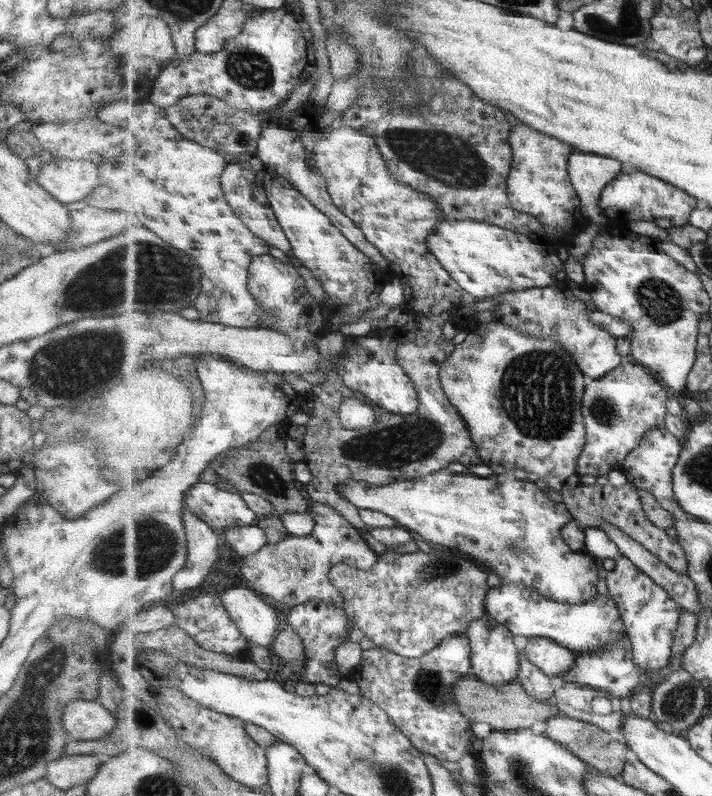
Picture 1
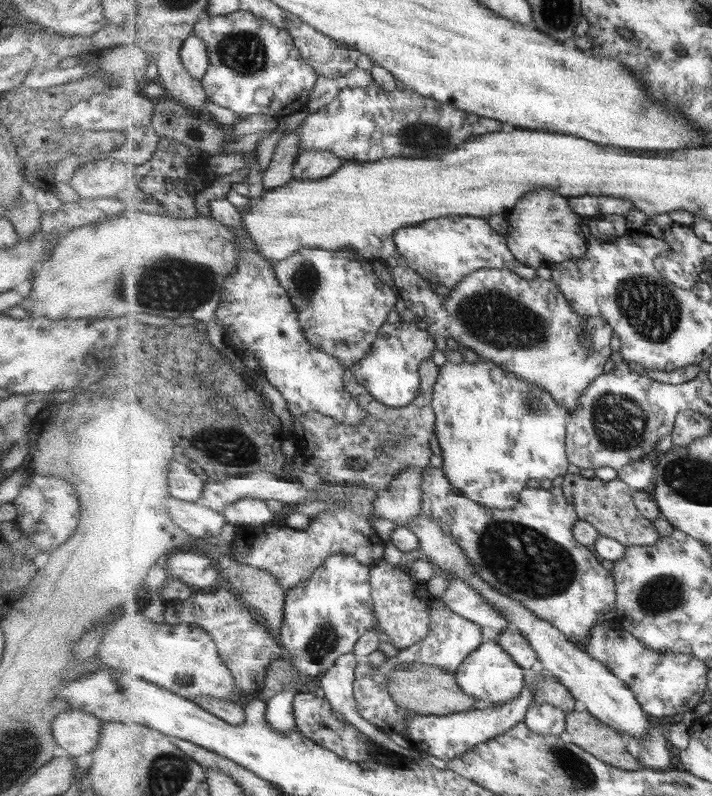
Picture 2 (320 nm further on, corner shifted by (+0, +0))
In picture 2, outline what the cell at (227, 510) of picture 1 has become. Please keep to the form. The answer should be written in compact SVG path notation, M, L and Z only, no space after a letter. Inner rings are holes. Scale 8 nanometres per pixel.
M243 499L230 504L223 516L235 526L261 526L275 520L275 512L267 506L267 502L259 499Z

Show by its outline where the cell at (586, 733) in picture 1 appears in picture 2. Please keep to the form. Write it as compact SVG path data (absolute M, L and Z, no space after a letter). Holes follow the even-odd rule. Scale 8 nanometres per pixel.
M587 709L585 712L569 713L566 722L567 731L562 735L563 741L577 744L599 760L617 768L636 771L645 767L643 761L637 760L629 752L625 735L613 726L603 724Z

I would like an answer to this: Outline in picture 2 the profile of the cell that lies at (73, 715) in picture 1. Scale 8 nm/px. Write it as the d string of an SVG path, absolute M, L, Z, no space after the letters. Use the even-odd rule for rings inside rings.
M65 709L51 722L51 735L57 746L72 758L92 753L99 740L101 721L79 710Z

